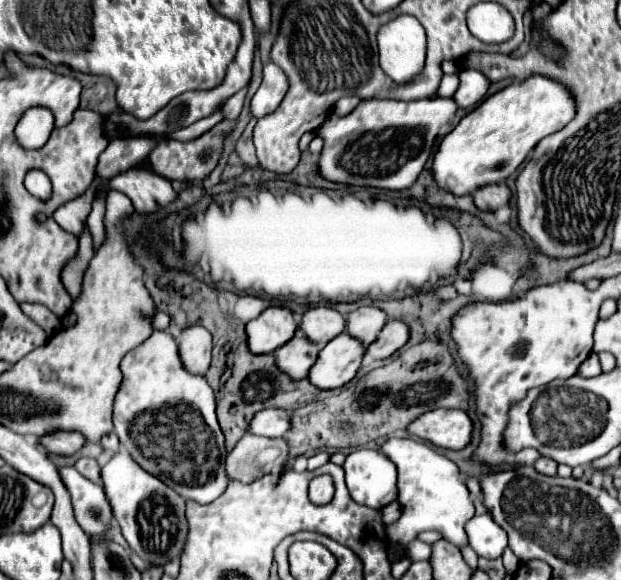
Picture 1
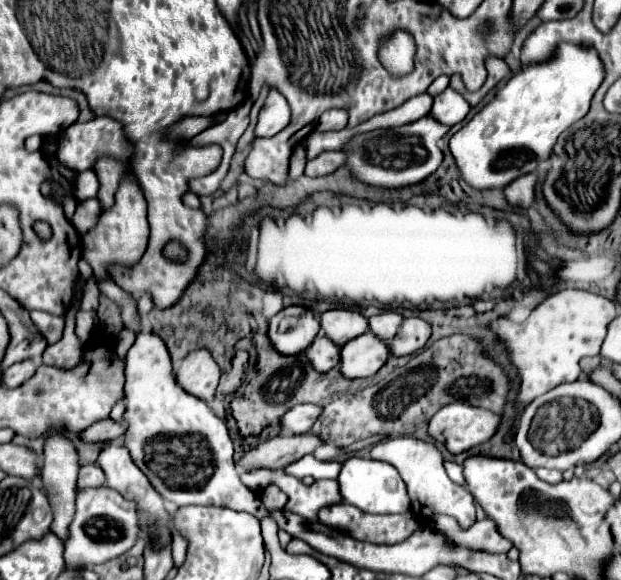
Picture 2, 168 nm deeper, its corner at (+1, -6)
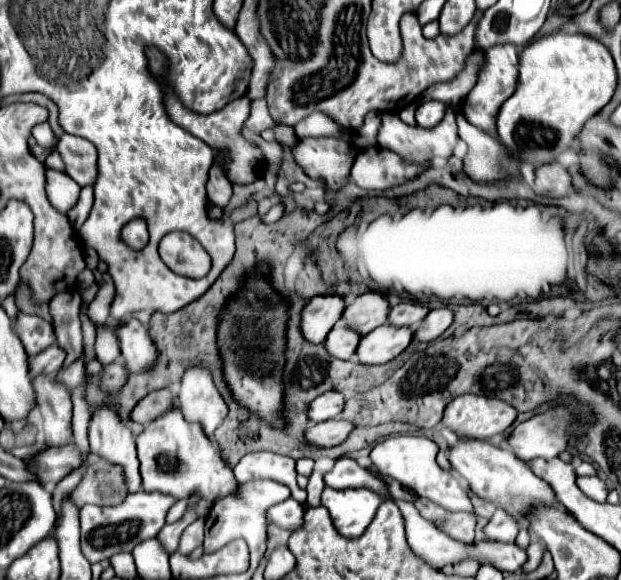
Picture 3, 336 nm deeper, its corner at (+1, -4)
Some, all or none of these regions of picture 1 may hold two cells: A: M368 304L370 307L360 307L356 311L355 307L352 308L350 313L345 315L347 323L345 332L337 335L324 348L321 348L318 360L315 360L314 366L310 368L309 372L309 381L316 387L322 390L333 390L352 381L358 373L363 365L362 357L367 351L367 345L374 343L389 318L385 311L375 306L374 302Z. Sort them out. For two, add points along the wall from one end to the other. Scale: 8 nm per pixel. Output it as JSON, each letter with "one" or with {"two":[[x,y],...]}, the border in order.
{"A":{"two":[[345,332],[348,332],[366,346]]}}

